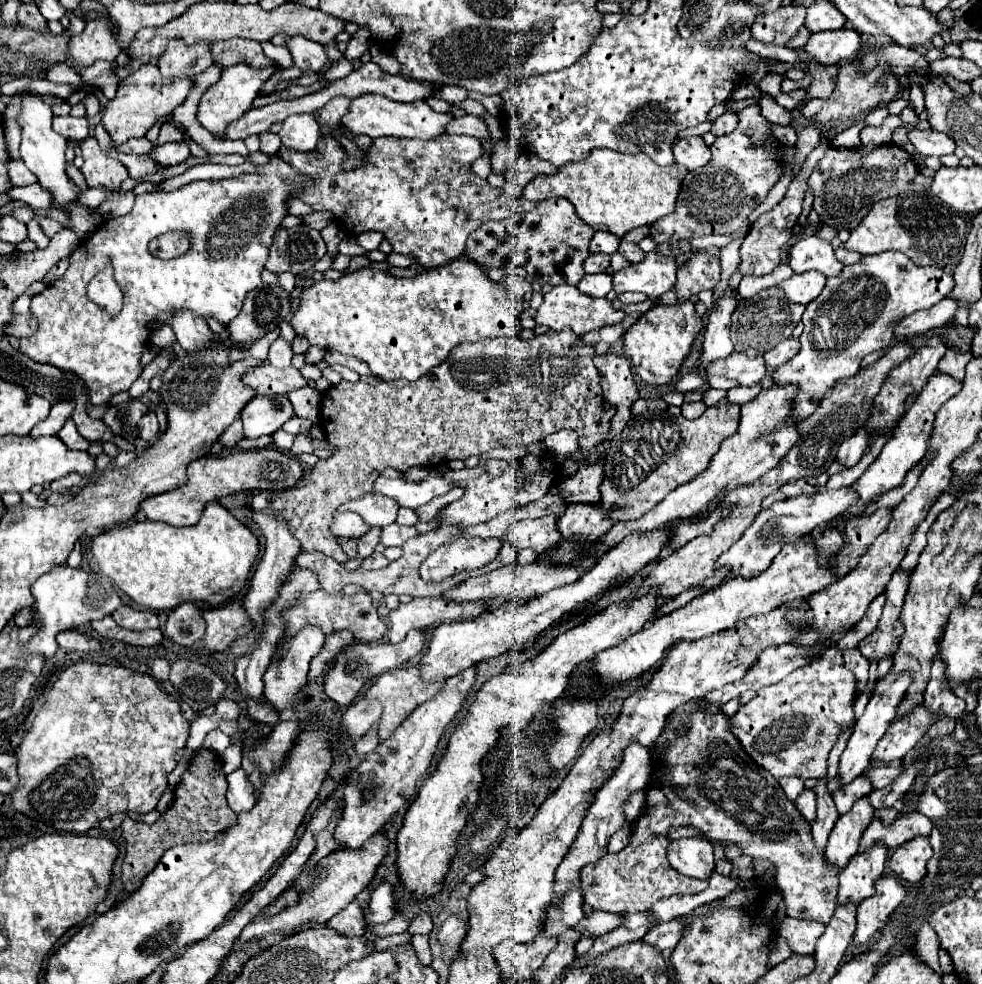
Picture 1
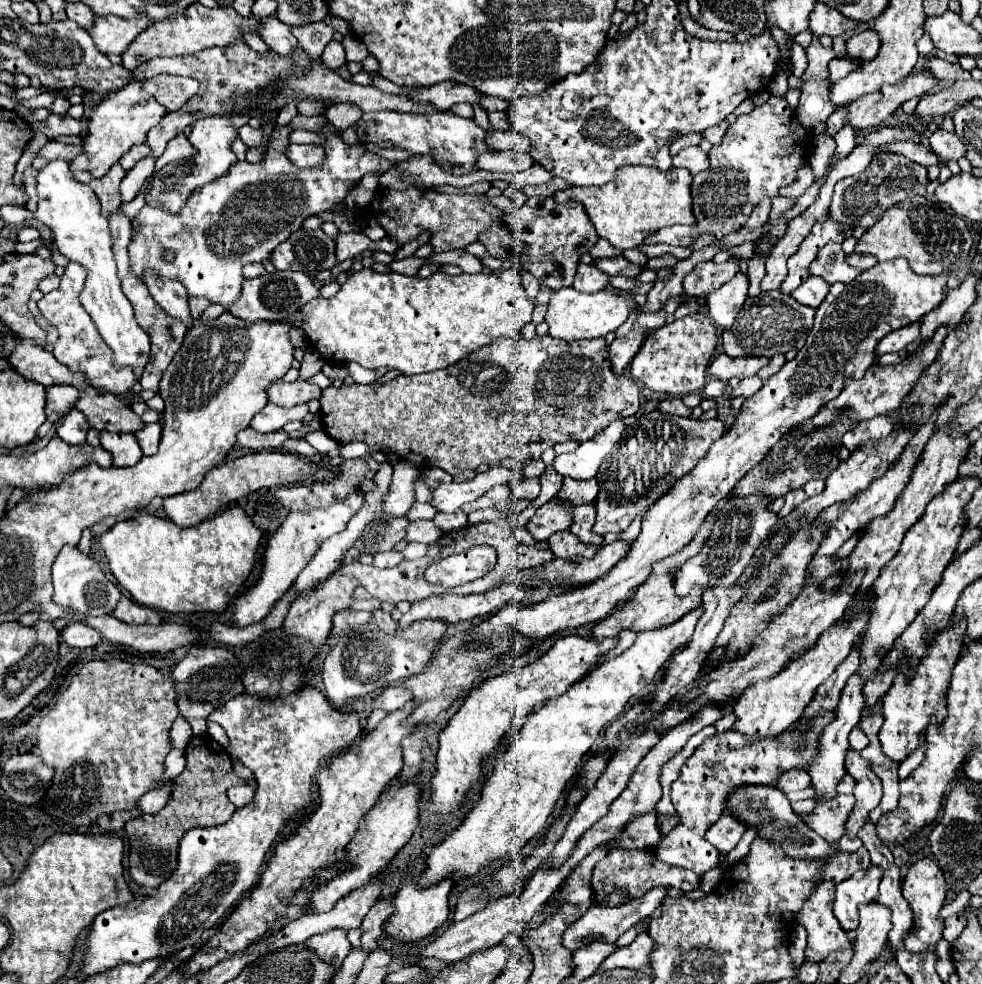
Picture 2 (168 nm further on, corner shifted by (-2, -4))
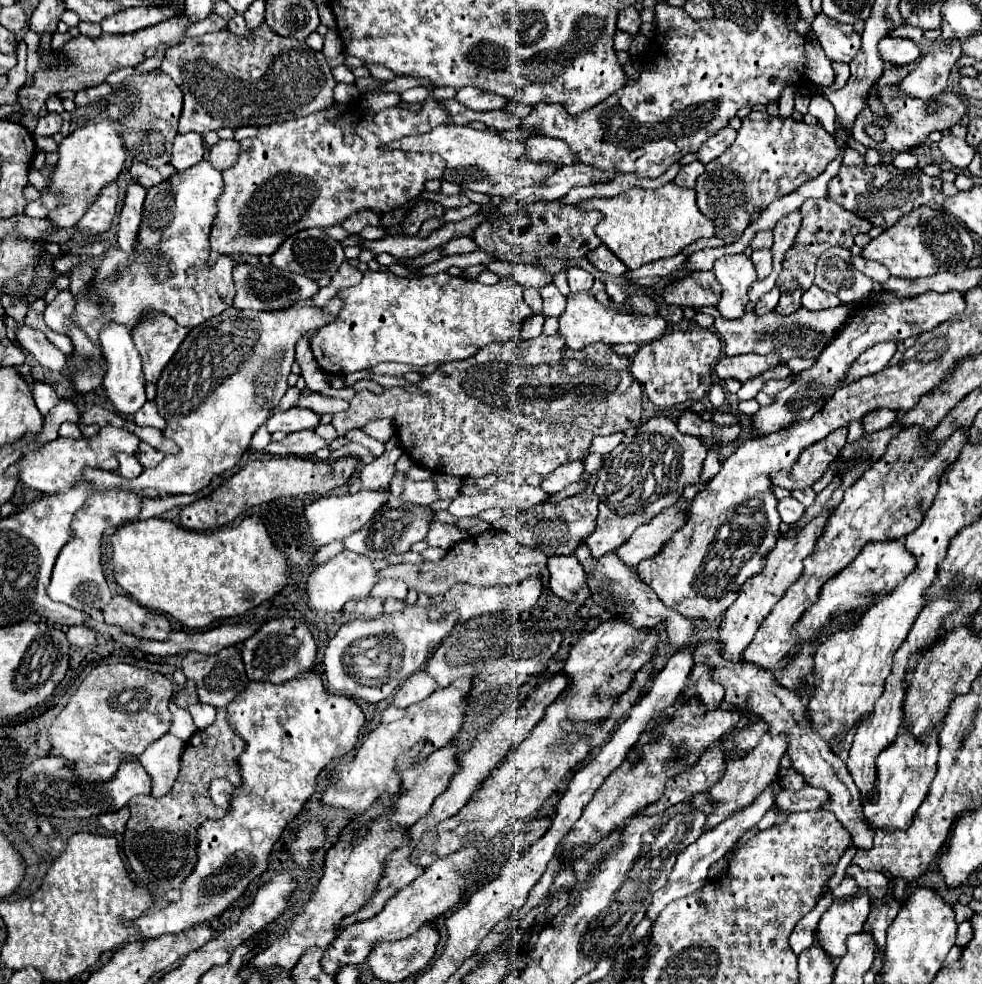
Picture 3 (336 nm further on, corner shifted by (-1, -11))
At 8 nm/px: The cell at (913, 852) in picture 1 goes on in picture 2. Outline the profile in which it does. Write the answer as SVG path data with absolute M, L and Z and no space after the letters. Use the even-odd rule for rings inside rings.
M921 858L909 866L909 870L903 878L903 896L913 910L915 930L905 938L907 950L925 952L925 950L931 950L937 946L937 940L941 938L941 932L943 932L943 922L937 920L937 914L943 906L945 892L947 892L947 884L945 884L943 872L939 870L939 866L931 858Z

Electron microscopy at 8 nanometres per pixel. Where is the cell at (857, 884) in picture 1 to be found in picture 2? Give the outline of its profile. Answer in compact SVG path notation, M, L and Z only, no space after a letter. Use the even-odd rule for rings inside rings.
M871 866L863 872L853 874L837 886L833 914L841 926L849 932L857 928L859 906L873 902L877 898L877 886L881 882L881 868Z

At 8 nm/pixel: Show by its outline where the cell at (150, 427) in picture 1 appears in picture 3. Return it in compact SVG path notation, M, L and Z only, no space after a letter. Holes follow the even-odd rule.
M140 443L140 455L136 459L142 463L144 469L150 469L150 467L156 467L164 459L164 453L156 451L148 443Z

